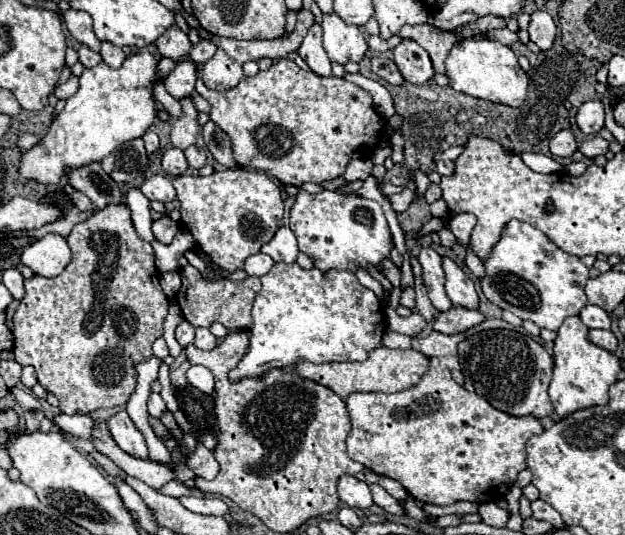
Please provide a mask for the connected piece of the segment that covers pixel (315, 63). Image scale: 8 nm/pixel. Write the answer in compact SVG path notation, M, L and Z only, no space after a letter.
M314 24L302 46L298 48L298 54L302 56L302 60L310 66L310 70L318 76L332 76L332 66L330 66L330 60L322 48L322 26L320 24Z

